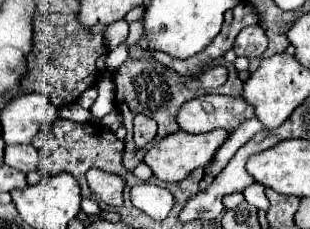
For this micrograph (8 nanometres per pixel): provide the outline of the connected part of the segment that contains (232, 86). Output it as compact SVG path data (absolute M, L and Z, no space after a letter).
M228 62L228 79L226 83L219 88L215 89L216 94L241 96L243 92L243 82L238 77L238 72L232 63Z

